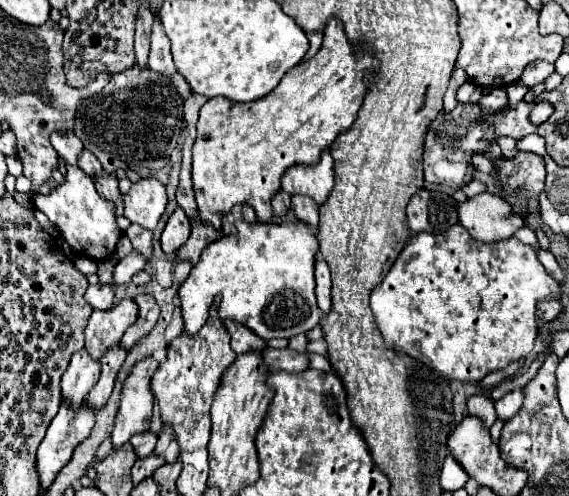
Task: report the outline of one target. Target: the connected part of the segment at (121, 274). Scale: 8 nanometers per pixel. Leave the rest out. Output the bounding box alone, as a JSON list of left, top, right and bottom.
[113,249,147,287]

